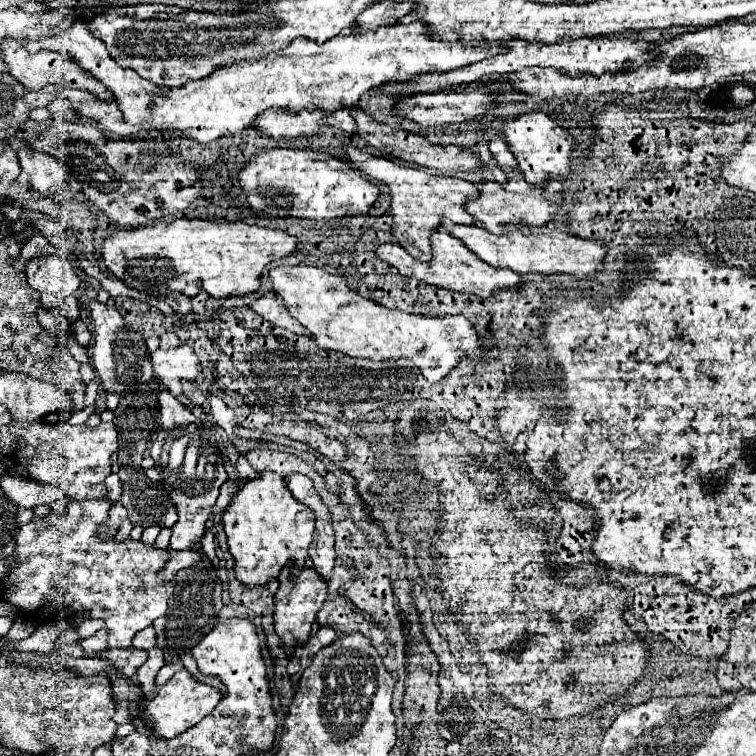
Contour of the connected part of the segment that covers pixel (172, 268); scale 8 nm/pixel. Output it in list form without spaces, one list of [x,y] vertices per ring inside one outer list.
[[[176,219],[172,223],[158,223],[152,227],[122,229],[106,237],[102,243],[102,259],[108,271],[134,291],[142,291],[154,297],[166,297],[168,293],[178,289],[180,293],[194,297],[202,289],[208,291],[212,297],[228,297],[258,291],[264,267],[284,255],[290,255],[294,249],[296,239],[286,231],[246,225],[242,221],[216,223],[210,219]]]

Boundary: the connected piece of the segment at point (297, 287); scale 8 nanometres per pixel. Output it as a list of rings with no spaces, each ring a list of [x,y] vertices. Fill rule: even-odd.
[[[294,265],[272,267],[268,271],[274,295],[286,303],[286,311],[304,325],[322,349],[342,351],[350,357],[366,357],[386,361],[396,357],[410,357],[430,383],[444,379],[462,355],[468,357],[498,357],[498,351],[480,355],[480,339],[466,317],[426,317],[410,315],[396,309],[386,309],[356,291],[348,289],[344,277],[330,275],[318,267]]]

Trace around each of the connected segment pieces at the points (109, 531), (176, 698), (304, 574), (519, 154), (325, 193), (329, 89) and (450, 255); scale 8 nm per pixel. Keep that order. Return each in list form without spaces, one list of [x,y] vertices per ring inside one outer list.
[[[114,503],[112,507],[110,507],[110,517],[108,517],[108,525],[106,525],[106,529],[102,529],[104,531],[104,537],[110,537],[110,535],[114,535],[114,531],[118,531],[118,527],[120,527],[120,523],[126,519],[126,509],[124,509],[124,505],[120,505],[120,503]]]
[[[182,669],[174,673],[166,685],[158,687],[156,695],[146,701],[146,713],[150,713],[150,729],[154,737],[160,737],[160,739],[178,737],[192,725],[202,721],[220,703],[220,699],[222,699],[220,689],[194,679],[186,669]]]
[[[298,567],[296,573],[288,571],[290,583],[280,583],[280,589],[274,595],[276,611],[274,611],[274,627],[282,643],[286,645],[286,651],[292,653],[292,649],[298,643],[306,643],[312,631],[312,623],[316,621],[316,613],[326,601],[328,595],[328,583],[318,575],[314,567]]]
[[[530,111],[516,117],[506,117],[502,123],[504,123],[502,135],[506,137],[506,143],[514,153],[524,179],[530,185],[542,187],[546,179],[560,179],[572,171],[570,149],[574,147],[574,139],[568,133],[568,129],[558,127],[546,113]]]
[[[270,149],[262,155],[256,155],[240,171],[240,185],[246,191],[248,203],[270,217],[344,217],[368,213],[376,197],[380,195],[378,187],[364,179],[358,169],[350,163],[310,153],[310,151],[292,151],[292,149]]]
[[[78,17],[72,21],[70,29],[64,31],[62,35],[52,35],[44,37],[38,41],[32,39],[20,39],[26,51],[42,51],[42,49],[52,49],[52,51],[62,51],[66,49],[72,59],[92,77],[96,77],[108,91],[112,91],[116,103],[120,105],[122,117],[128,125],[172,125],[174,129],[166,129],[166,135],[188,139],[194,143],[212,143],[222,135],[234,135],[246,127],[252,127],[256,117],[264,113],[266,109],[278,107],[284,111],[300,111],[300,109],[326,109],[328,113],[356,105],[358,99],[366,93],[372,91],[388,81],[412,81],[418,75],[424,73],[448,73],[452,69],[466,67],[470,63],[476,63],[480,57],[480,51],[488,51],[494,47],[494,41],[444,41],[436,39],[428,33],[428,27],[420,21],[402,25],[386,25],[378,27],[374,31],[364,31],[364,33],[350,33],[350,35],[336,35],[330,41],[318,45],[316,41],[310,39],[294,39],[288,49],[270,53],[258,61],[238,61],[228,67],[216,69],[212,75],[198,79],[198,81],[188,81],[182,87],[158,87],[152,81],[142,79],[138,73],[132,69],[120,67],[108,53],[102,41],[90,33],[90,21],[86,17]]]
[[[432,231],[430,237],[432,243],[432,259],[430,261],[416,261],[412,259],[400,245],[396,243],[384,243],[376,249],[376,257],[386,261],[388,265],[396,267],[400,275],[412,275],[416,279],[420,279],[422,283],[428,285],[438,285],[450,291],[472,291],[480,297],[490,297],[492,291],[496,289],[504,289],[504,287],[516,287],[522,283],[520,275],[510,271],[510,269],[498,269],[488,265],[486,261],[482,261],[478,255],[470,253],[470,249],[466,249],[466,245],[462,241],[458,241],[456,237],[444,233],[444,231]]]

